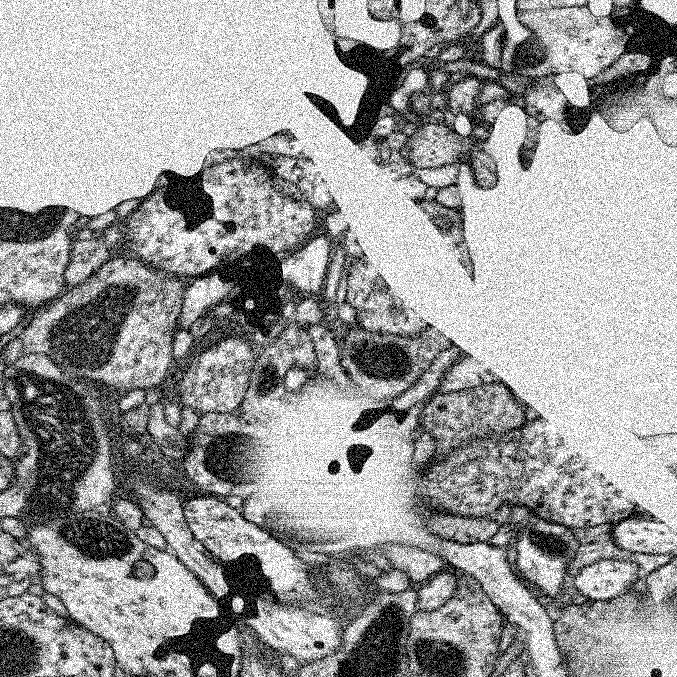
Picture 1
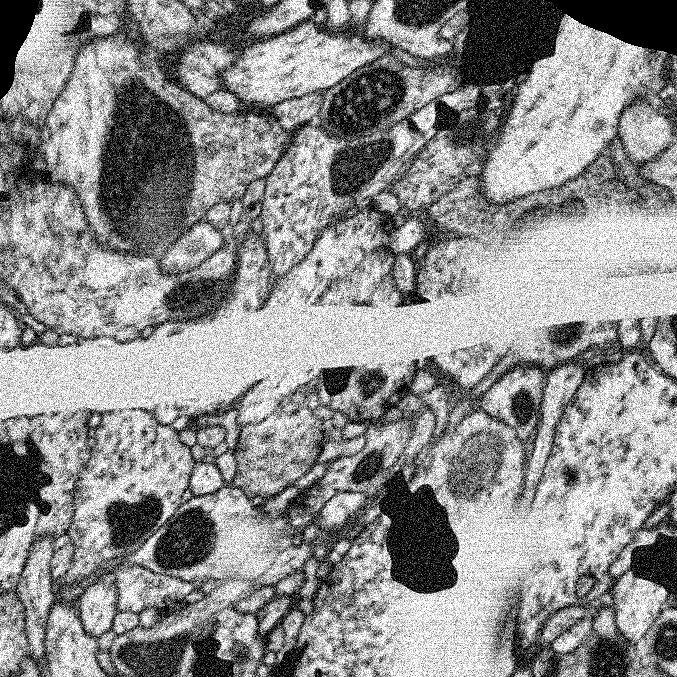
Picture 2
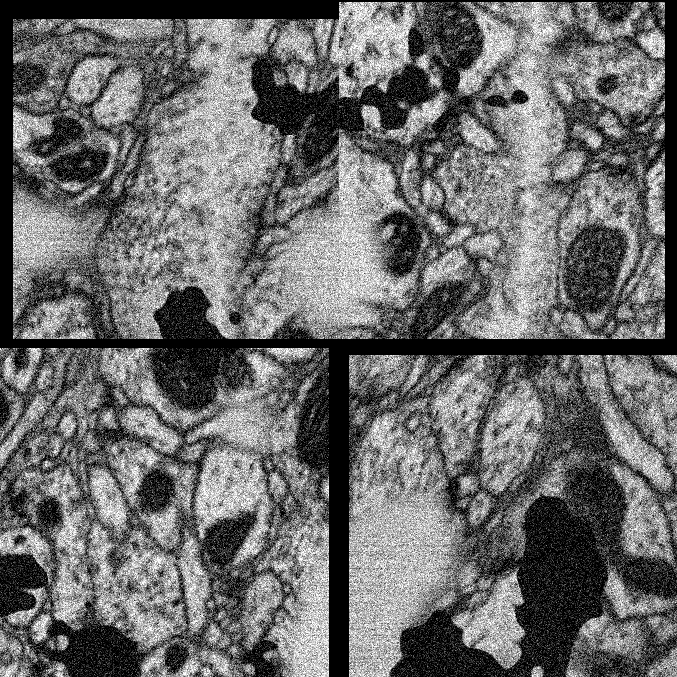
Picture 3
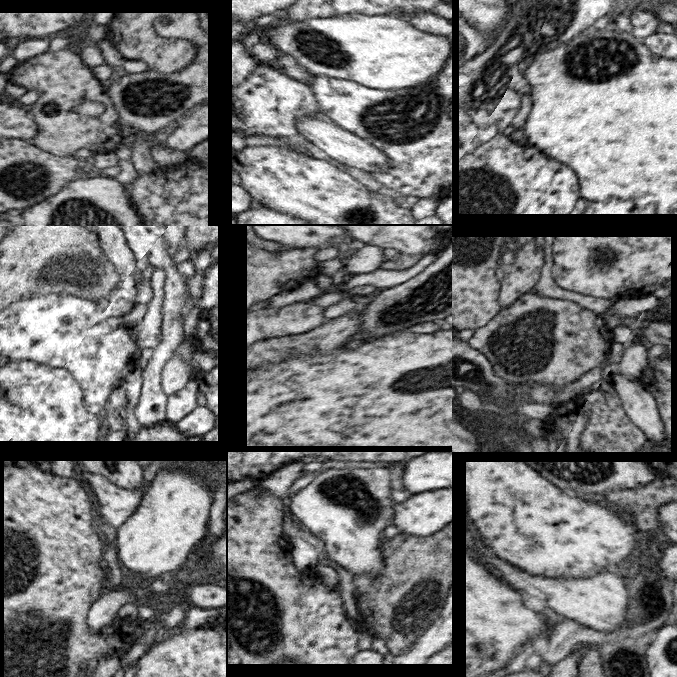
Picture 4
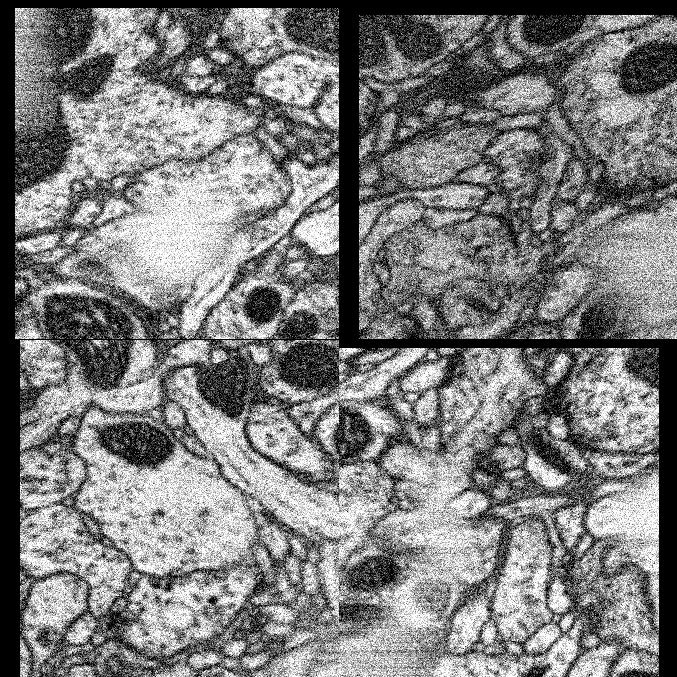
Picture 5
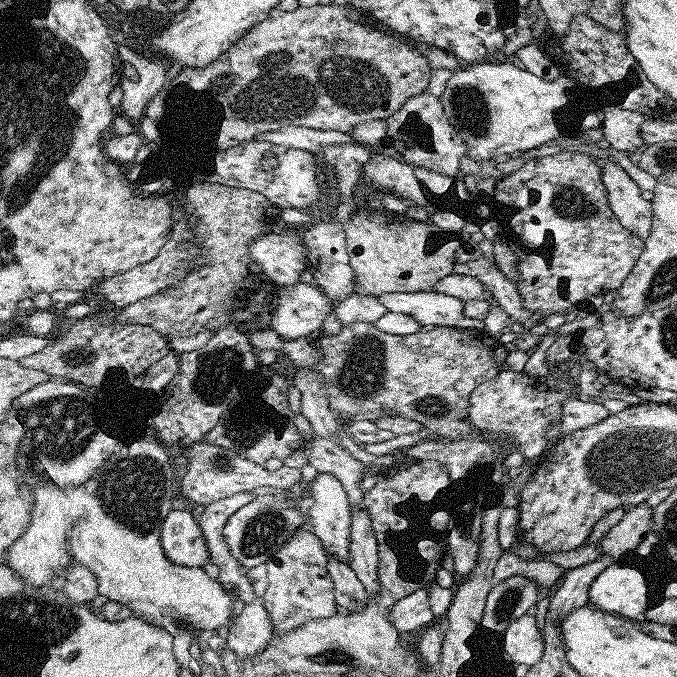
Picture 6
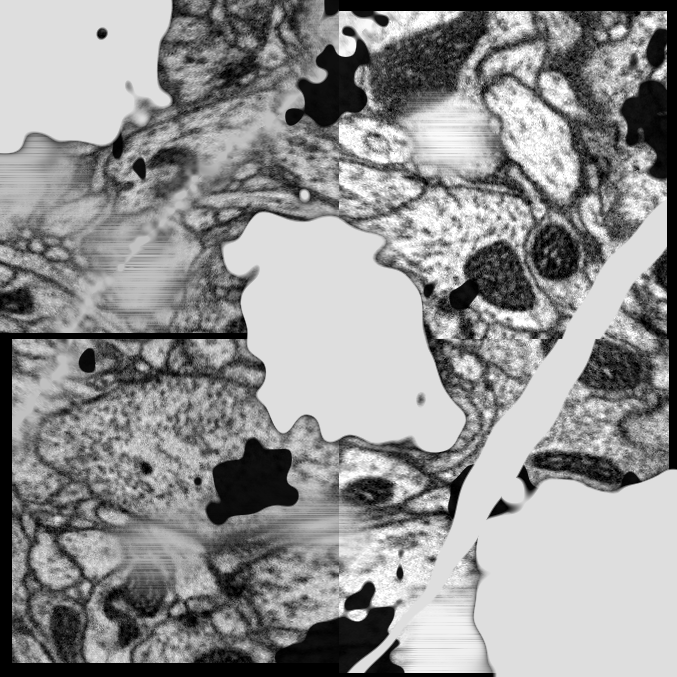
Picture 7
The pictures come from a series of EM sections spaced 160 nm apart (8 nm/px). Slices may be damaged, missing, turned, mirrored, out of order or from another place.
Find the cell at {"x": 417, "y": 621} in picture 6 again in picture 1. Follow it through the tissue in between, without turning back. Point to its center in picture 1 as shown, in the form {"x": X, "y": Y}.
{"x": 435, "y": 594}

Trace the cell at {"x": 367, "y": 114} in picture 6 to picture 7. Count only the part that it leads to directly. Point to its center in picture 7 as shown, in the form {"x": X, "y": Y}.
{"x": 180, "y": 29}

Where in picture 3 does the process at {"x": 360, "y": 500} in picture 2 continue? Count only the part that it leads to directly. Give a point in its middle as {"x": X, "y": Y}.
{"x": 274, "y": 301}

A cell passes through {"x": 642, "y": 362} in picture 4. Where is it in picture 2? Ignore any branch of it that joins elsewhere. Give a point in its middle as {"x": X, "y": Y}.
{"x": 408, "y": 237}

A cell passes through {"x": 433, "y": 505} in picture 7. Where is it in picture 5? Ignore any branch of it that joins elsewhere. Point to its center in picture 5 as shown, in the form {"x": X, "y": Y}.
{"x": 310, "y": 185}

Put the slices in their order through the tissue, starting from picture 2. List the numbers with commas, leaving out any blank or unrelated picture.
2, 7, 3, 4, 1, 5, 6

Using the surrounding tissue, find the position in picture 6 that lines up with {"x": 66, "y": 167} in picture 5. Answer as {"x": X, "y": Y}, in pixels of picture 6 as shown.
{"x": 14, "y": 273}

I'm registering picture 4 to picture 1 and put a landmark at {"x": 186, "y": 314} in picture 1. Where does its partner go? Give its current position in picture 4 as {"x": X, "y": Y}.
{"x": 607, "y": 326}

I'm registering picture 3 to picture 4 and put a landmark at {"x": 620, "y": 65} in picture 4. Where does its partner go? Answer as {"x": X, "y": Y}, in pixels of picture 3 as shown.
{"x": 396, "y": 231}

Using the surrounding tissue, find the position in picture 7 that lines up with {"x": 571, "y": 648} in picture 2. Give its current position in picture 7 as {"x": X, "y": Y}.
{"x": 216, "y": 643}

